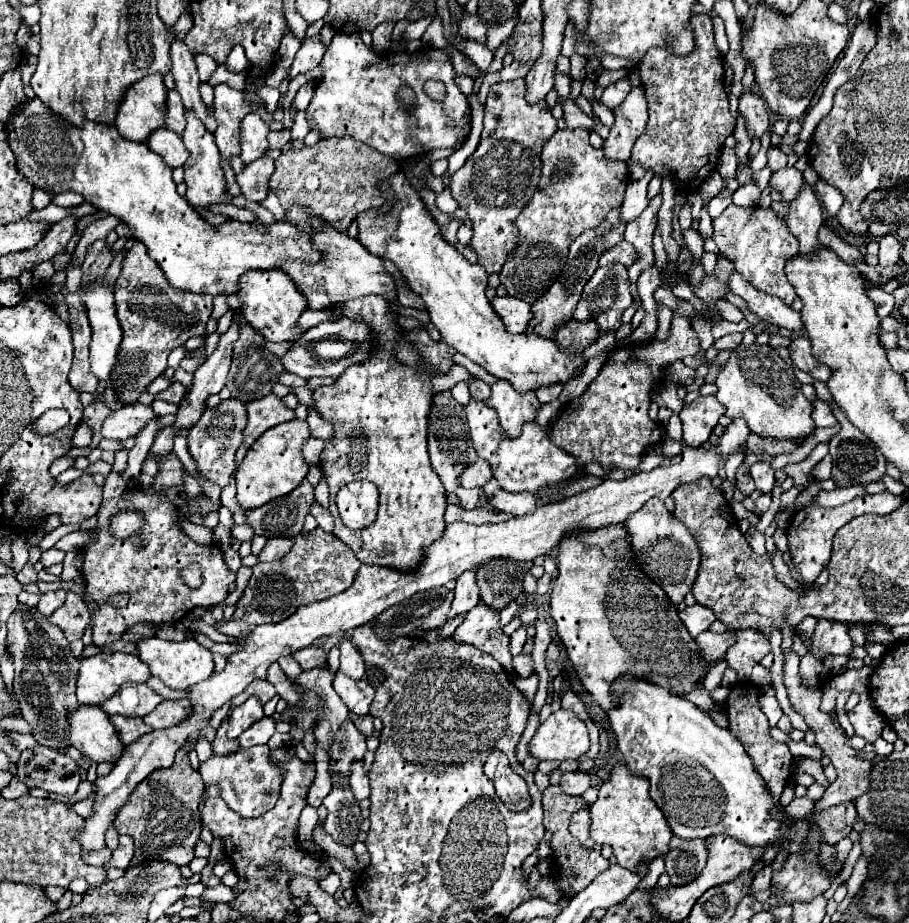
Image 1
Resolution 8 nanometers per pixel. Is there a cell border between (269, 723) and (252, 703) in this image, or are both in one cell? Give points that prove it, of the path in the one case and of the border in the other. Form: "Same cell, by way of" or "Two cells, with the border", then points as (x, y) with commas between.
Two cells, with the border (238, 739), (238, 737), (243, 732), (245, 732), (247, 728), (250, 728), (255, 722), (257, 722), (257, 720), (261, 720), (261, 718), (265, 717)

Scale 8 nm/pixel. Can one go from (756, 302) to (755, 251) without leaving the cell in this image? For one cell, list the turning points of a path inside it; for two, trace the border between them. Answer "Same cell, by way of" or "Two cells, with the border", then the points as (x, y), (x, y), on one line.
Two cells, with the border (734, 271), (739, 272), (753, 288), (778, 296), (787, 306), (791, 307)

